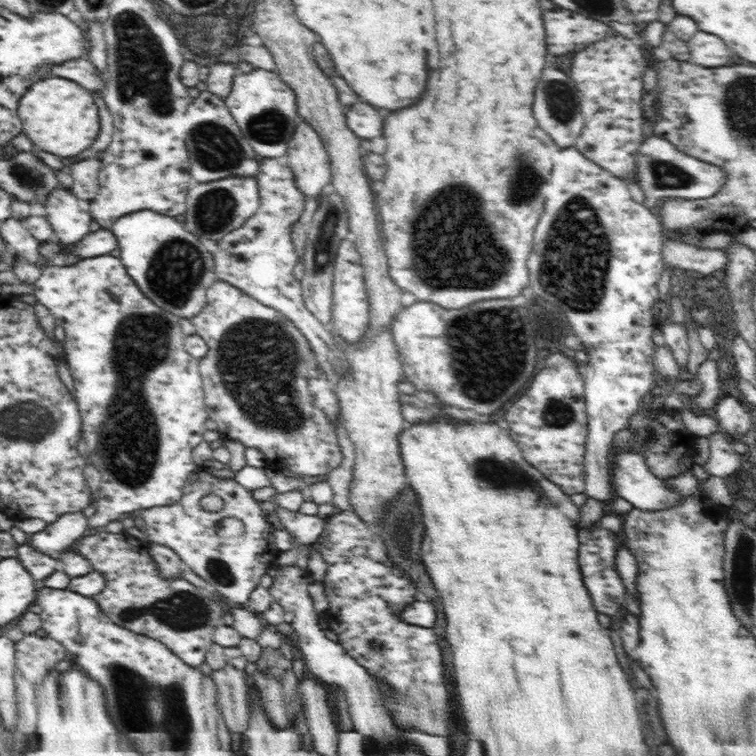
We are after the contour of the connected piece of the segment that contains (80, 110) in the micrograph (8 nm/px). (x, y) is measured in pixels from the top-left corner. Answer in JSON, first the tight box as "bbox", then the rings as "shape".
{"bbox":[18,76,98,158],"shape":[[[48,76],[37,80],[20,97],[18,116],[24,126],[24,134],[32,140],[36,151],[44,151],[62,158],[77,156],[92,147],[98,136],[98,108],[92,102],[89,90],[84,90],[72,80]]]}

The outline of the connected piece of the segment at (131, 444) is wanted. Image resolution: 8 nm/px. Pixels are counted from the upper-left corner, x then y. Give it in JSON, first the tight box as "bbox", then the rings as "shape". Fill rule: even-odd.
{"bbox":[33,255,208,528],"shape":[[[104,255],[95,258],[81,259],[76,265],[68,267],[50,266],[41,270],[39,279],[33,284],[33,294],[37,302],[46,306],[55,318],[55,324],[64,328],[64,352],[66,352],[66,362],[70,368],[70,374],[74,376],[74,388],[76,388],[76,402],[82,412],[82,434],[86,438],[88,453],[94,452],[104,460],[104,466],[98,466],[102,481],[100,483],[99,497],[94,503],[96,511],[94,515],[88,517],[87,528],[102,528],[114,520],[119,520],[121,514],[129,513],[136,515],[143,509],[152,507],[170,506],[179,502],[183,495],[183,488],[187,478],[199,468],[192,461],[192,449],[204,440],[206,420],[208,412],[204,406],[204,392],[202,392],[202,378],[198,372],[198,362],[188,356],[184,350],[184,332],[178,321],[180,317],[160,308],[154,304],[132,280],[126,267],[114,256]],[[104,422],[104,440],[100,440],[100,432],[96,432]]]}

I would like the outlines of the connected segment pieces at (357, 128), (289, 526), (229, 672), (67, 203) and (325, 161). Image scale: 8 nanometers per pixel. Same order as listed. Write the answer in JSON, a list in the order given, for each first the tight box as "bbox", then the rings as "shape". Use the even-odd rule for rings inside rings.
[{"bbox":[345,102,383,139],"shape":[[[360,102],[354,104],[345,111],[348,129],[360,139],[373,139],[383,136],[382,118],[376,108],[370,108],[368,104]]]},{"bbox":[275,504,326,545],"shape":[[[279,504],[275,511],[284,529],[295,536],[299,544],[312,545],[324,532],[326,519],[318,515],[305,515],[298,511],[284,509]]]},{"bbox":[211,665,249,732],"shape":[[[232,665],[212,672],[211,679],[216,685],[217,704],[230,732],[244,732],[249,721],[247,670],[238,671]]]},{"bbox":[44,187,91,246],"shape":[[[62,187],[54,190],[46,200],[44,205],[46,211],[45,217],[48,219],[50,226],[53,228],[54,234],[57,236],[56,241],[61,246],[74,246],[76,242],[80,242],[88,233],[90,233],[91,216],[86,206],[72,193]]]},{"bbox":[288,120,331,196],"shape":[[[304,120],[296,125],[292,141],[288,143],[288,165],[296,180],[296,187],[298,191],[304,195],[320,196],[326,189],[329,189],[331,183],[331,168],[330,168],[330,156],[328,150],[324,149],[324,142],[320,139],[320,135],[312,129],[310,124]]]}]

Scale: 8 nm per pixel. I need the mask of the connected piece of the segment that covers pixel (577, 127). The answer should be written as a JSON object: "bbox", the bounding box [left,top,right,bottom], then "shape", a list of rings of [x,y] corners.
{"bbox":[534,64,584,148],"shape":[[[548,64],[542,70],[541,78],[535,88],[534,116],[538,120],[538,125],[552,141],[556,142],[560,148],[571,148],[576,143],[582,128],[584,128],[584,117],[580,112],[580,98],[574,80],[568,74],[553,69]]]}

